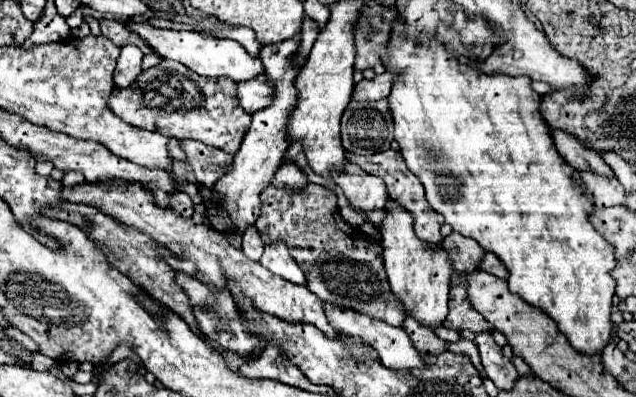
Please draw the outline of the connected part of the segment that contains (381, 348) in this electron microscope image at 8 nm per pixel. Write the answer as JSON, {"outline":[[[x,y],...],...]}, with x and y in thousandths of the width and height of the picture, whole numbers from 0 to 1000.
{"outline":[[[509,768],[509,778],[513,778],[513,798],[519,798],[519,819],[525,819],[525,829],[531,829],[535,839],[550,844],[550,849],[566,849],[572,864],[588,874],[597,889],[601,919],[607,919],[610,929],[667,924],[660,889],[654,884],[654,874],[648,869],[645,849],[638,844],[638,834],[632,824],[616,824],[601,804],[582,804],[572,788],[557,788],[553,778],[538,778],[535,768]]]}

